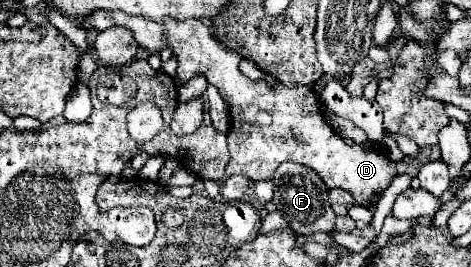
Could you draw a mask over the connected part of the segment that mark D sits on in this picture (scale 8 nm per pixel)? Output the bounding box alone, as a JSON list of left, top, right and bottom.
[163,20,397,208]

